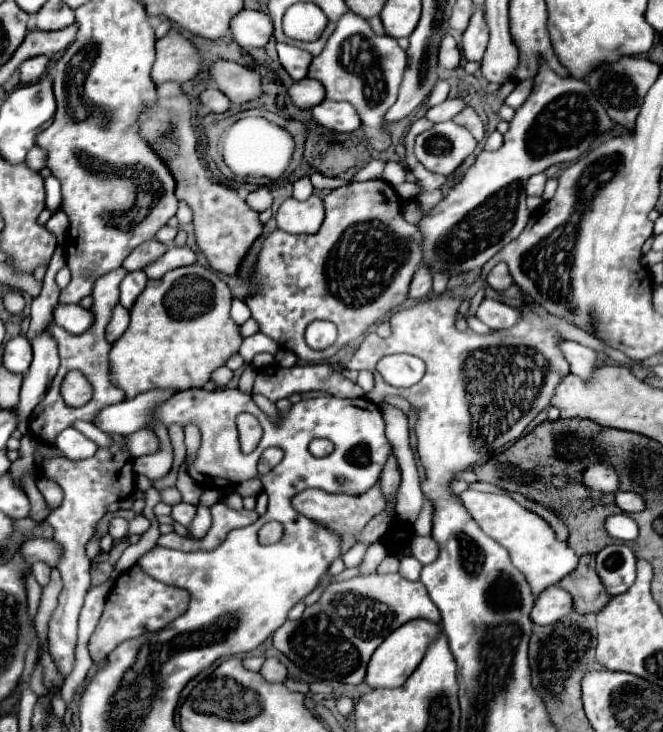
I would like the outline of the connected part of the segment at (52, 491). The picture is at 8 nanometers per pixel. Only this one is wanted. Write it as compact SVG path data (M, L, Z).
M46 478L36 480L36 486L42 492L48 508L56 510L60 506L60 502L62 502L62 490L58 490L58 486L54 486L54 482L46 482Z

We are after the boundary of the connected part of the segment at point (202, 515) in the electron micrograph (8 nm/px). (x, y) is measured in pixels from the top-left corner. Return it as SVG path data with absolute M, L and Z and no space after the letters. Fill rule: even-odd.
M200 504L200 506L198 506L198 512L196 512L196 518L192 520L192 526L190 526L190 534L192 534L194 538L202 538L202 536L208 532L210 524L212 524L210 506Z

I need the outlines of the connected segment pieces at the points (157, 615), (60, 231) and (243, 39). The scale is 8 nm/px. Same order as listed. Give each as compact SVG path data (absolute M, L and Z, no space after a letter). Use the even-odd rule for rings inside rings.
M136 566L130 568L128 572L120 574L120 578L114 582L114 588L110 590L110 596L106 600L100 622L98 622L92 638L90 638L90 644L88 644L92 660L104 662L106 656L118 646L118 642L168 626L174 618L178 618L180 614L186 612L188 600L190 598L186 594L186 590L166 586L158 580L146 578L144 574L140 574L140 570Z
M56 210L54 216L46 222L46 226L50 226L50 230L54 230L54 234L58 236L58 240L66 238L66 230L68 230L68 218L64 210Z
M240 10L230 20L230 36L242 48L264 46L272 36L272 20L258 10Z

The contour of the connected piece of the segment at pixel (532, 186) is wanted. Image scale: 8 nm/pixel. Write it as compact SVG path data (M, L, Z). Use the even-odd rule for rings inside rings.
M534 174L532 178L528 178L526 182L526 194L528 196L542 196L546 184L546 174Z

